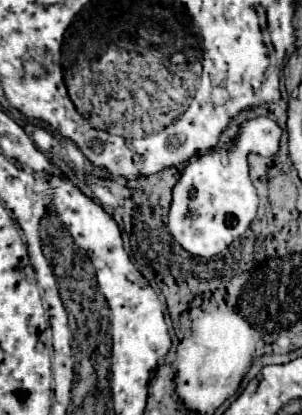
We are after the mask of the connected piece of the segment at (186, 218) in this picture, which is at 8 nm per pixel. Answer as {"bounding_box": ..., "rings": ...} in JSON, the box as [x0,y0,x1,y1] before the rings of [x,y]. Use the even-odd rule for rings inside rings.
{"bounding_box":[168,117,282,257],"rings":[[[254,117],[240,125],[230,147],[204,153],[202,159],[184,167],[176,187],[172,189],[168,229],[188,253],[198,257],[218,255],[248,229],[256,215],[258,195],[248,177],[246,157],[250,153],[266,157],[274,155],[280,145],[280,135],[282,129],[270,117]]]}

